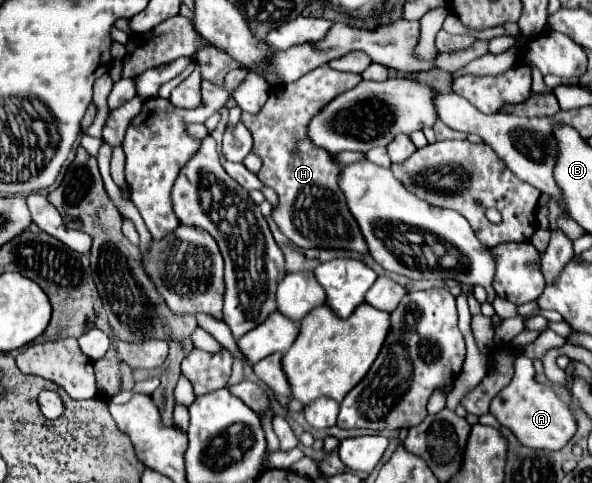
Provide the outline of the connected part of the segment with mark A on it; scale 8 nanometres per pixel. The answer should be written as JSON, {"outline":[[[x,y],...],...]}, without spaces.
{"outline":[[[518,355],[514,357],[514,377],[512,381],[492,399],[490,413],[500,421],[500,425],[510,427],[522,445],[532,449],[562,449],[576,433],[576,421],[570,407],[556,397],[552,387],[534,381],[532,359]]]}

